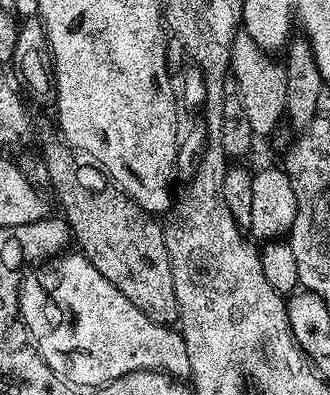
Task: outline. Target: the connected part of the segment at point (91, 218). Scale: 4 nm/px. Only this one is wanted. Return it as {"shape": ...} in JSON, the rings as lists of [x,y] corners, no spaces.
{"shape":[[[43,131],[39,139],[43,142],[47,179],[63,206],[62,214],[74,242],[79,242],[78,250],[122,295],[129,297],[149,321],[174,324],[179,318],[179,306],[160,220],[141,210],[120,187],[109,185],[98,166],[82,167],[74,159],[72,148],[58,134]]]}

